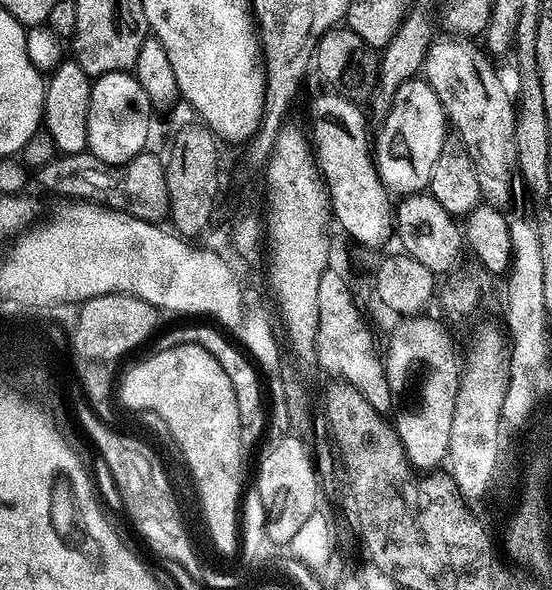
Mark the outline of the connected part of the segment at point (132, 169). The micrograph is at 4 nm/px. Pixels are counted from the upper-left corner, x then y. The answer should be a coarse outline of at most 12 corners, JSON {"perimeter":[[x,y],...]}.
{"perimeter":[[89,150],[36,176],[67,201],[158,224],[169,217],[163,157],[106,164]]}

